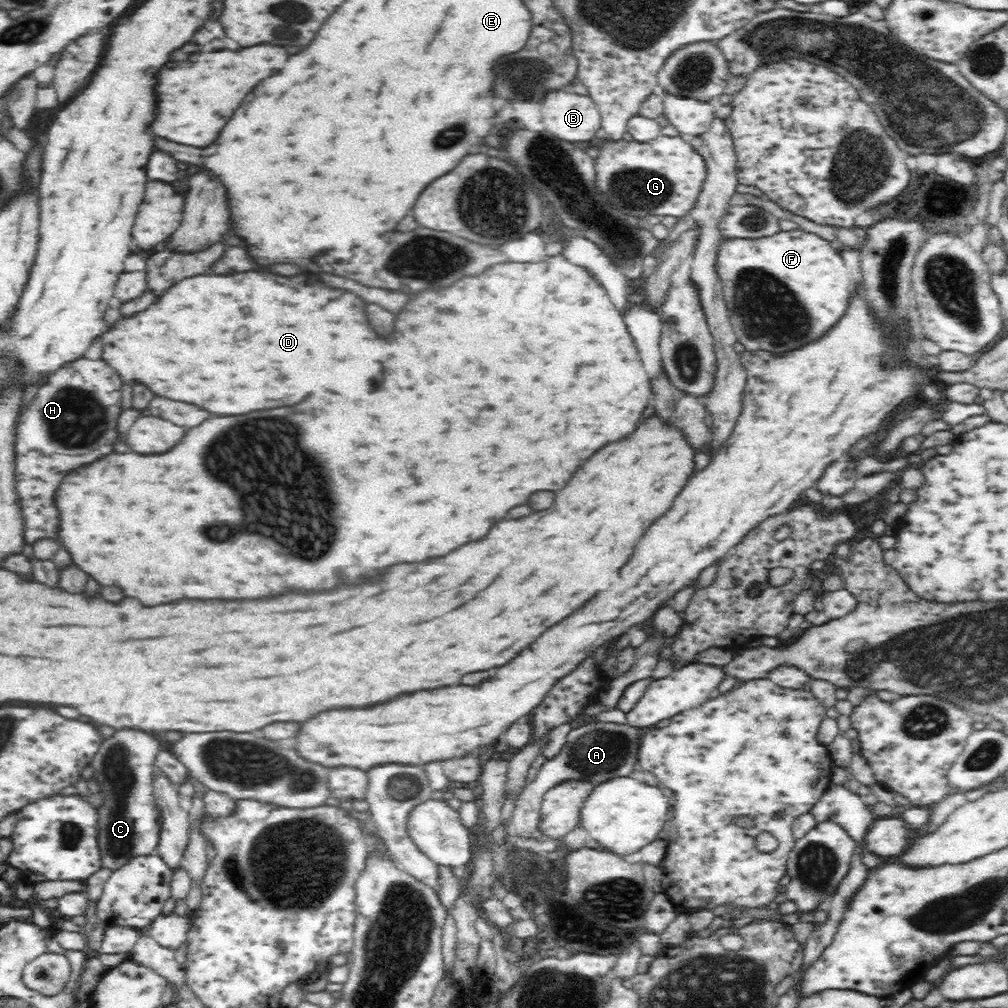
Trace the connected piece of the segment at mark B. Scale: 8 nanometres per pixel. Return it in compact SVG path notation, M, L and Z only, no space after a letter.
M569 90L547 92L542 100L544 128L560 140L584 142L592 146L596 132L602 127L602 117L597 105L588 95Z

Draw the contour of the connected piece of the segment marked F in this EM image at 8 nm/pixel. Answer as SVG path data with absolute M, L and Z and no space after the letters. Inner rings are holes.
M802 230L756 239L724 239L716 270L739 342L748 351L788 352L821 337L836 324L850 298L846 262L830 241Z

